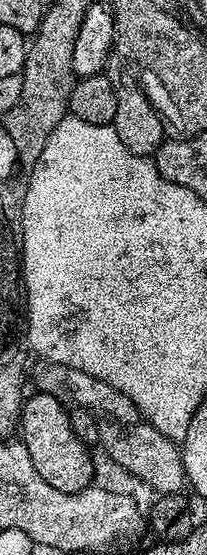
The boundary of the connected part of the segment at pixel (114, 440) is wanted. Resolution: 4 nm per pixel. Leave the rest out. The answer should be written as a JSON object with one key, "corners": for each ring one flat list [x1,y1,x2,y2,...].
{"corners":[[45,361,35,362,37,365,30,369,30,381,36,384,35,388,46,395,54,395,65,407,72,409,87,409,94,415,94,423,98,423,98,435,100,436,99,448,108,452,108,457,120,469,125,469,132,477,145,481,152,489,157,489,157,494,180,493,186,485,184,475,184,461,180,457,180,449,177,442,164,437,160,431,143,417,138,407,122,391,110,387,110,383,102,383,102,379,94,379,94,375,86,375,86,371,78,371,74,367,66,367,62,363]]}

